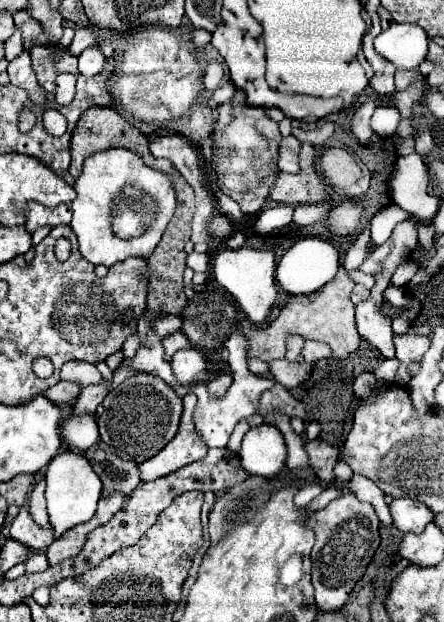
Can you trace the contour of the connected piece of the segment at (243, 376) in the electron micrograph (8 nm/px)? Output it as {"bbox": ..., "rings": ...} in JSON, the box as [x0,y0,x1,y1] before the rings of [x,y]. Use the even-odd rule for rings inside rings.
{"bbox":[173,330,277,448],"rings":[[[239,330],[231,332],[231,336],[225,344],[225,350],[227,350],[229,368],[233,372],[233,386],[227,390],[227,396],[219,396],[219,398],[211,396],[207,392],[207,386],[201,386],[201,384],[193,384],[193,386],[185,386],[185,388],[183,386],[173,388],[180,397],[189,394],[189,392],[197,394],[199,400],[197,400],[197,408],[195,408],[195,414],[193,414],[193,424],[195,424],[195,430],[197,430],[199,438],[205,442],[207,448],[227,448],[227,442],[229,442],[229,436],[231,436],[233,428],[241,420],[247,420],[251,414],[257,412],[261,392],[265,392],[267,388],[273,388],[277,384],[273,378],[257,376],[257,374],[251,374],[247,370],[247,360],[245,360],[247,338]]]}

